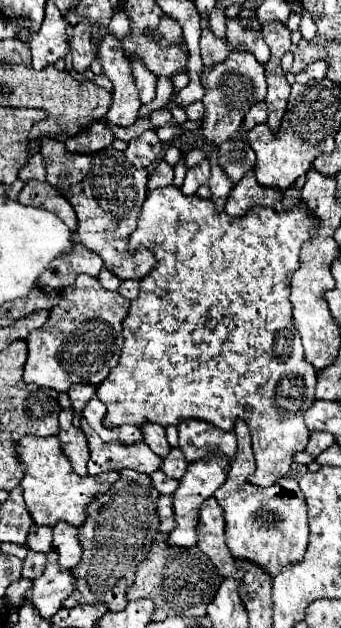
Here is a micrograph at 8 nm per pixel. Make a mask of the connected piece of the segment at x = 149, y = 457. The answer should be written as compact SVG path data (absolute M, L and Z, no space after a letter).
M86 420L80 424L80 428L84 430L90 444L88 474L102 474L108 470L122 470L122 468L134 468L136 472L152 474L164 462L144 442L136 442L136 444L102 442Z

